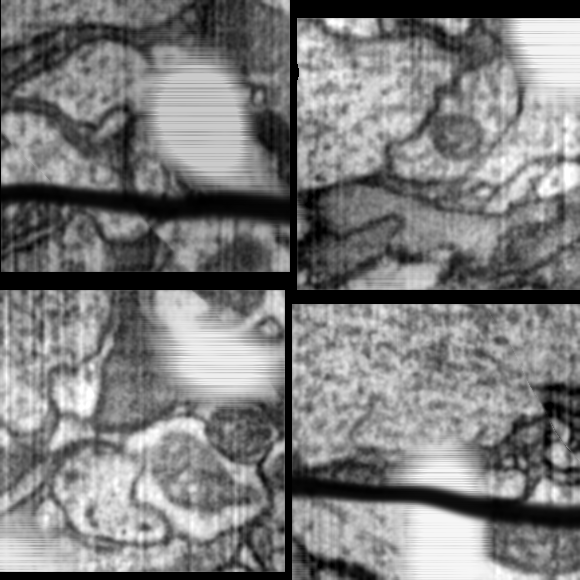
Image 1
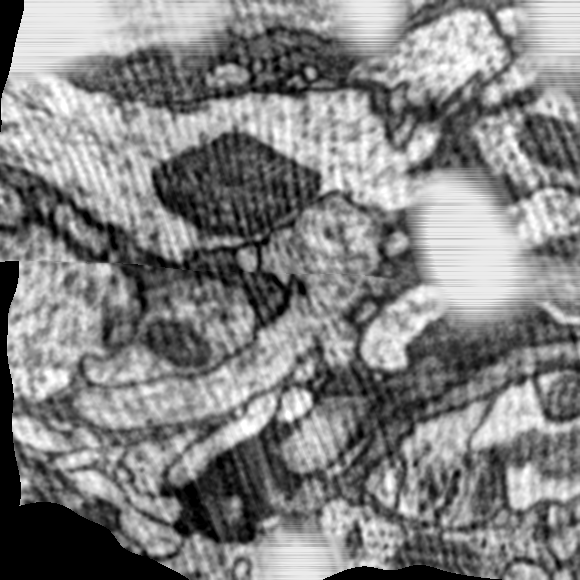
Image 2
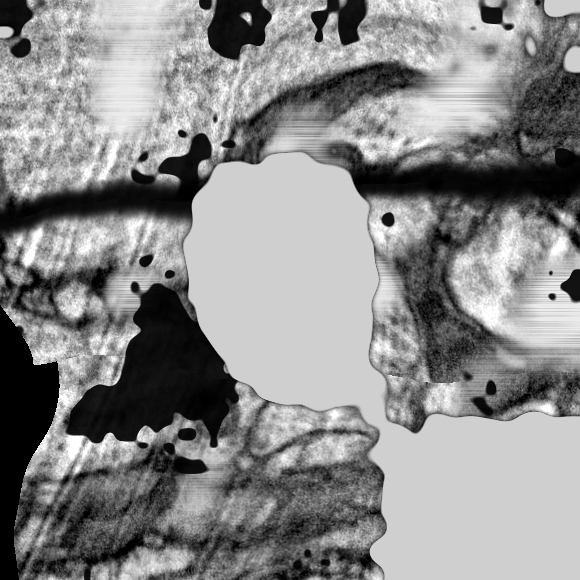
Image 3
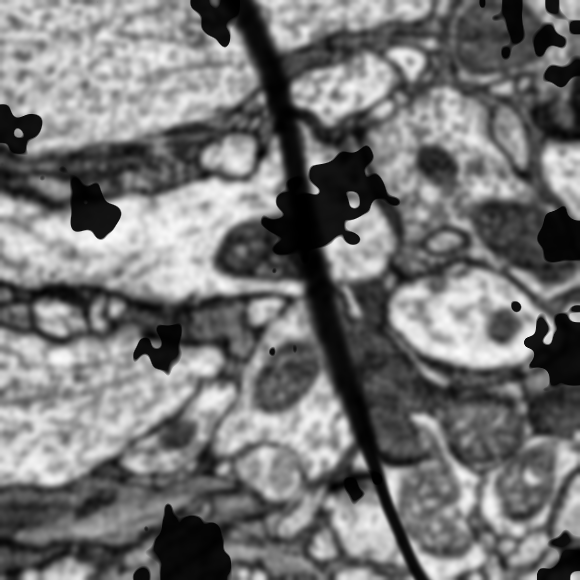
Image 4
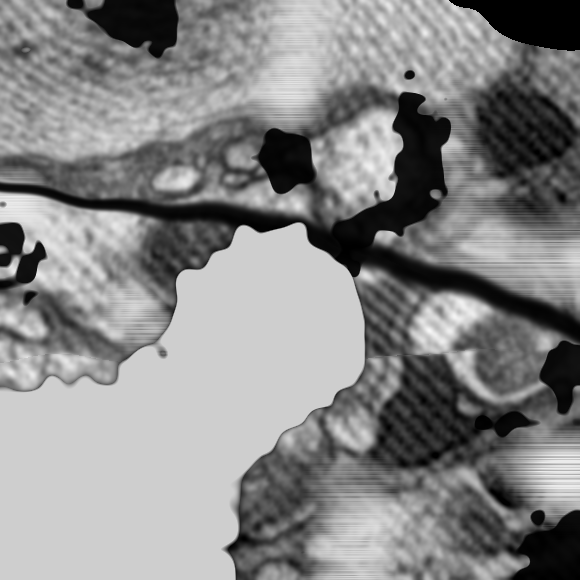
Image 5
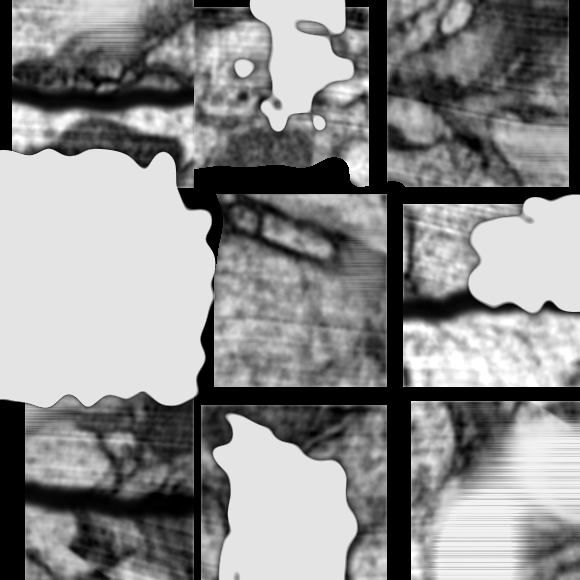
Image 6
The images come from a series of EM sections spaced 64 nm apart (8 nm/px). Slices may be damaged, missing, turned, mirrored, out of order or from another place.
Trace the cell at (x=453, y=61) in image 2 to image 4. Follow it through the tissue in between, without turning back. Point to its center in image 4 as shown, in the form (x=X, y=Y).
(x=334, y=92)

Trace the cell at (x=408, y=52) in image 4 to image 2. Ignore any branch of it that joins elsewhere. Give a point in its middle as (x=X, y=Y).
(x=513, y=21)

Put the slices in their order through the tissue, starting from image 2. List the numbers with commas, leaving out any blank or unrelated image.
2, 6, 5, 1, 3, 4

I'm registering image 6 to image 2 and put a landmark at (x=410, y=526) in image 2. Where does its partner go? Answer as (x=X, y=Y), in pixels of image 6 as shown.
(x=223, y=126)

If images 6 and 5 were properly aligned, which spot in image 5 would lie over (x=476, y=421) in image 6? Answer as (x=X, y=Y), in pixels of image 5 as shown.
(x=382, y=306)

